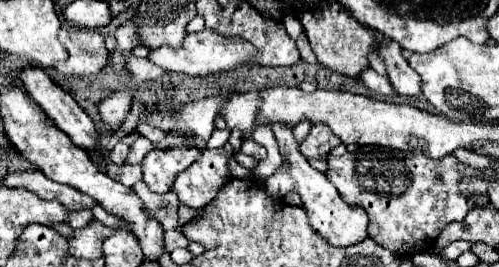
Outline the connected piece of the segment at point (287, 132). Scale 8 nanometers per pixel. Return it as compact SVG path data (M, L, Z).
M272 125L272 131L274 131L274 137L280 145L280 153L282 153L282 167L266 179L266 193L272 197L272 199L283 200L287 191L296 191L300 197L302 197L302 207L304 211L308 213L308 221L312 225L312 229L318 229L318 233L332 245L338 245L338 247L348 247L348 245L356 245L356 243L362 243L368 233L366 233L366 227L368 227L368 215L362 207L352 207L348 205L338 189L328 181L328 177L316 169L310 167L310 163L302 157L300 153L300 143L294 139L292 135L292 129L288 125Z

